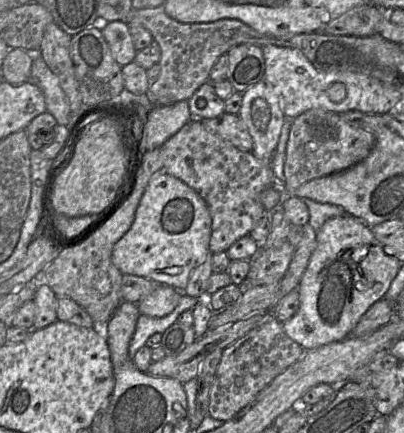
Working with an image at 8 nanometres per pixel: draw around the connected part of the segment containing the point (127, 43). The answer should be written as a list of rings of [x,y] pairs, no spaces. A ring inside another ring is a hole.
[[[124,21],[103,22],[103,24],[101,32],[116,62],[122,67],[133,62],[137,51],[128,24]]]

